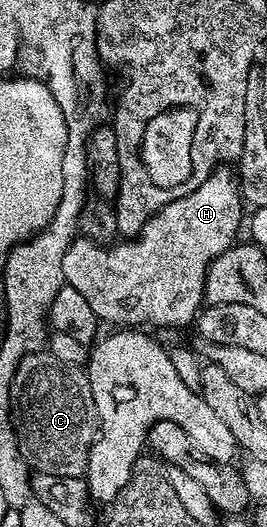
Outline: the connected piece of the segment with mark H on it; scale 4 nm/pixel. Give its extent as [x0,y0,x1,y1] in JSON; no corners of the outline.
[60,166,246,328]

